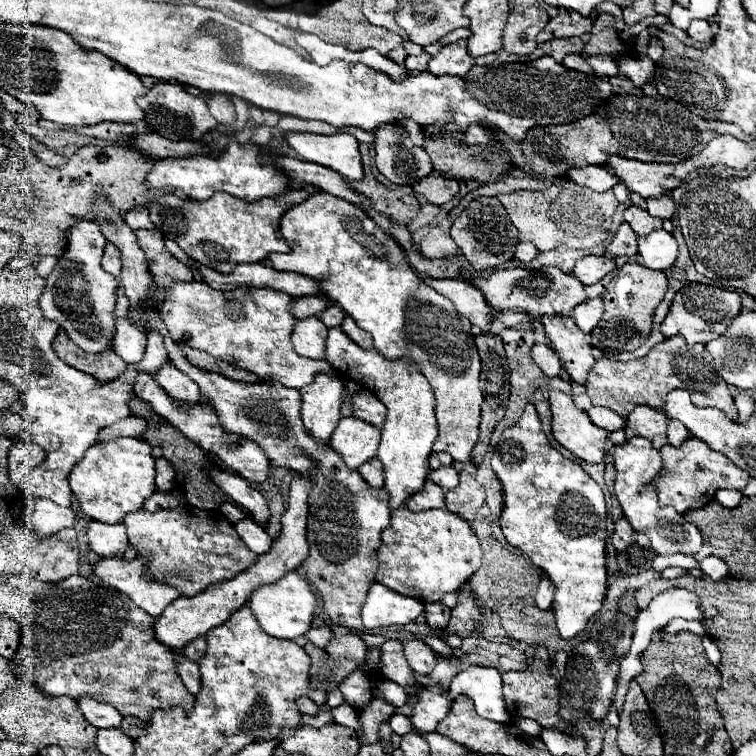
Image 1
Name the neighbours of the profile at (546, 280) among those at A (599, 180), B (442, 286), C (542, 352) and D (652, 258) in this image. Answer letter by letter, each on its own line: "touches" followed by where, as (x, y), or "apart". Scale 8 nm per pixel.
A: apart
B: touches (480, 293)
C: apart
D: apart

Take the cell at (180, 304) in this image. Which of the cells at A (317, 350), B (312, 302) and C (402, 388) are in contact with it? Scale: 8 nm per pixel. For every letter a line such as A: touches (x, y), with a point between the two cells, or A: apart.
A: touches (297, 351)
B: touches (292, 310)
C: touches (333, 367)

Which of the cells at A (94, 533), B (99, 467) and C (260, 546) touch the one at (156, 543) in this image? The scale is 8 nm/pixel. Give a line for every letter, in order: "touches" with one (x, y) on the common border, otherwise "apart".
A: touches (126, 533)
B: touches (130, 512)
C: touches (244, 541)

